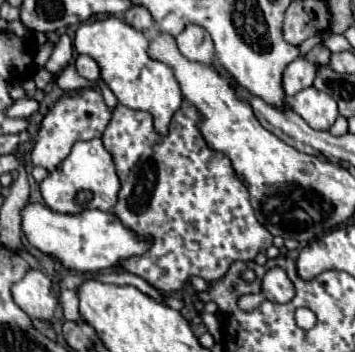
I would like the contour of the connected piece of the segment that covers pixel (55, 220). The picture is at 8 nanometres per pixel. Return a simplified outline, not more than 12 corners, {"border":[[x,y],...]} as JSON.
{"border":[[27,204],[23,232],[65,268],[99,272],[151,248],[113,212]]}

